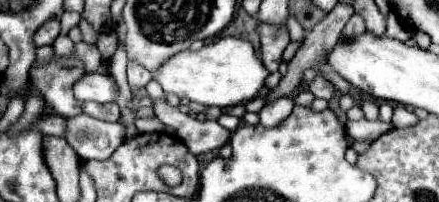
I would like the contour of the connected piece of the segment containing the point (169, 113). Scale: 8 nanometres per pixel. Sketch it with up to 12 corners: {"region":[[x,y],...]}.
{"region":[[154,100],[156,118],[172,128],[192,154],[218,150],[230,130],[196,120]]}

